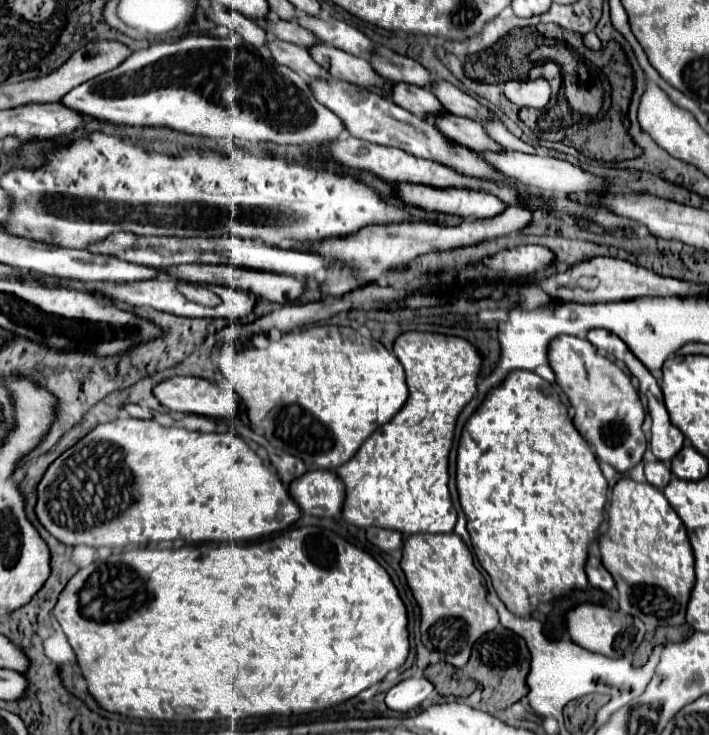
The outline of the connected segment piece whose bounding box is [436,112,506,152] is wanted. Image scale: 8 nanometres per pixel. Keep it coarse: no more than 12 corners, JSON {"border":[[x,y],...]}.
{"border":[[454,114],[436,118],[448,138],[476,152],[506,152],[480,122]]}

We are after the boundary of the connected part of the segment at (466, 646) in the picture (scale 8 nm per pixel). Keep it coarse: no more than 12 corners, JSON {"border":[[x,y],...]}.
{"border":[[454,532],[412,534],[400,566],[428,650],[464,668],[498,626]]}

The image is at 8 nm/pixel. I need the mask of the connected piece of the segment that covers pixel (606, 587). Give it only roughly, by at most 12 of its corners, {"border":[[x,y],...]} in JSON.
{"border":[[590,556],[586,574],[590,586],[610,592],[616,584],[600,558]]}

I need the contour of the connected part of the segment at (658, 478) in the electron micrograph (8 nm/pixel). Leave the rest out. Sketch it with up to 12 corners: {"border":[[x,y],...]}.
{"border":[[660,460],[644,464],[646,480],[664,490],[672,480],[670,468]]}

